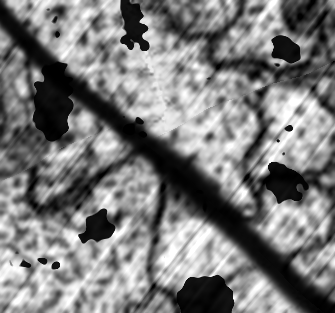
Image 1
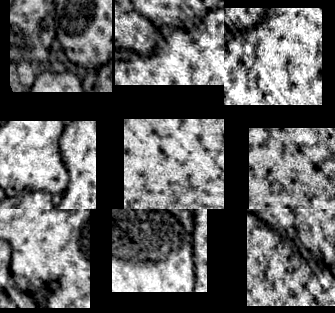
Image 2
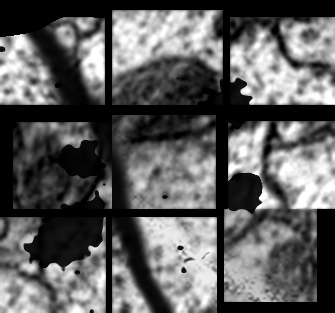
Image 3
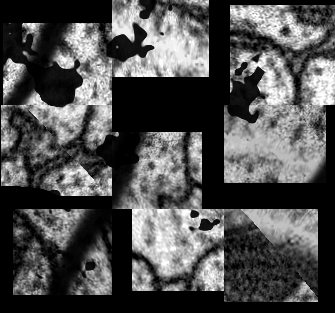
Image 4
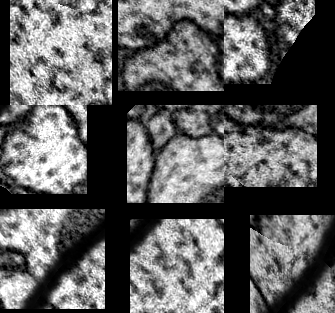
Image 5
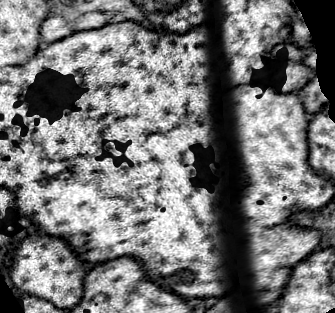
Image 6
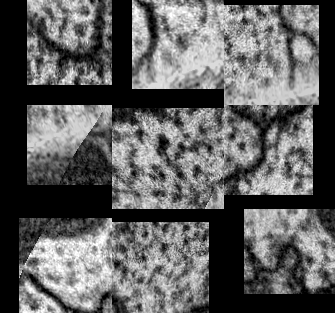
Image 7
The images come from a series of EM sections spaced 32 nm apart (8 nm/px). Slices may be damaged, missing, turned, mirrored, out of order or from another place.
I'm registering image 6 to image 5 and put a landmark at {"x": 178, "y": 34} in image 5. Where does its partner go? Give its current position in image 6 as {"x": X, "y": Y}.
{"x": 133, "y": 270}

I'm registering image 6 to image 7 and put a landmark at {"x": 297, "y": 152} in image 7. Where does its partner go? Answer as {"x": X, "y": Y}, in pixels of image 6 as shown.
{"x": 112, "y": 222}

